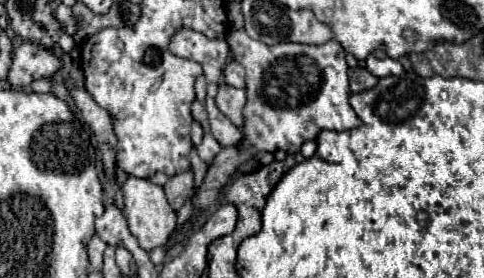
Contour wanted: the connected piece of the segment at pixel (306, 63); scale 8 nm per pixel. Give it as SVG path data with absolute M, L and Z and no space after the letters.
M232 29L230 37L230 51L234 55L234 59L238 63L244 65L246 69L246 95L248 95L248 103L244 107L244 127L242 127L242 141L238 145L232 147L222 147L220 153L214 157L212 165L206 171L204 183L200 185L200 189L194 193L192 197L192 205L194 209L200 211L208 211L220 197L220 191L226 187L226 183L232 179L234 171L248 161L250 157L258 155L260 151L284 151L288 155L298 153L304 141L316 139L320 131L330 129L330 131L348 131L354 127L360 127L362 121L360 117L354 113L354 109L348 103L350 97L350 89L348 89L348 65L344 59L344 51L336 41L324 43L324 45L302 45L302 43L278 43L278 45L264 45L258 43L254 39L250 39L246 35L244 29Z

